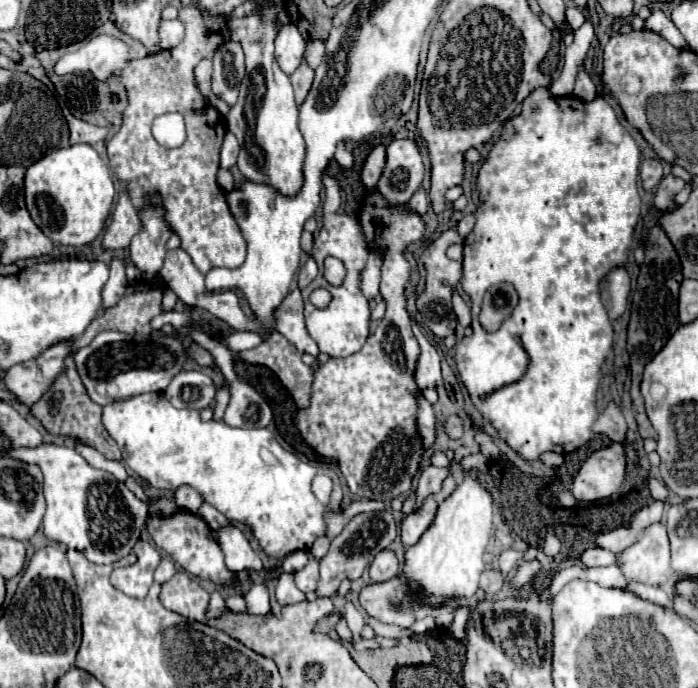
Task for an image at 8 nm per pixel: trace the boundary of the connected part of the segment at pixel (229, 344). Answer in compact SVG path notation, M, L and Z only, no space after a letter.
M232 331L226 339L224 339L224 347L238 353L238 351L246 351L252 347L258 347L262 343L262 339L256 333L248 333L248 331Z

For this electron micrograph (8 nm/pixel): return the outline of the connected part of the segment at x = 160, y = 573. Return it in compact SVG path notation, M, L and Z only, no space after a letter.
M162 557L160 565L158 565L156 573L154 573L154 579L156 579L158 583L164 583L164 581L168 581L168 579L170 579L174 573L176 573L174 561L172 561L172 559L168 559L168 557Z

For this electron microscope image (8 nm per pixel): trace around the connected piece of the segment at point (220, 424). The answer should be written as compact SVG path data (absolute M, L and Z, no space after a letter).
M144 393L136 395L132 399L114 401L104 407L102 411L102 423L110 437L118 443L122 451L122 461L126 467L130 467L136 475L140 475L144 481L148 481L152 487L160 491L176 491L182 485L188 485L196 489L206 503L216 507L220 513L224 513L230 521L248 525L262 545L262 549L274 557L284 559L292 551L306 551L306 547L312 547L314 539L324 535L324 505L318 501L318 497L312 491L314 475L324 473L332 479L332 495L330 495L330 507L338 509L342 501L342 489L340 479L332 469L318 469L310 463L304 463L294 453L280 447L280 443L274 439L274 435L268 429L238 429L228 427L224 421L202 421L200 411L192 409L176 409L162 393Z

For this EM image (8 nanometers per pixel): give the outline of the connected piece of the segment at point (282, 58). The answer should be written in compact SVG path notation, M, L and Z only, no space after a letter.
M292 23L282 25L280 31L278 31L278 37L276 37L274 55L276 55L276 61L280 63L280 69L286 75L296 71L296 67L304 59L304 51L306 51L306 41L298 33L296 25L292 25Z

